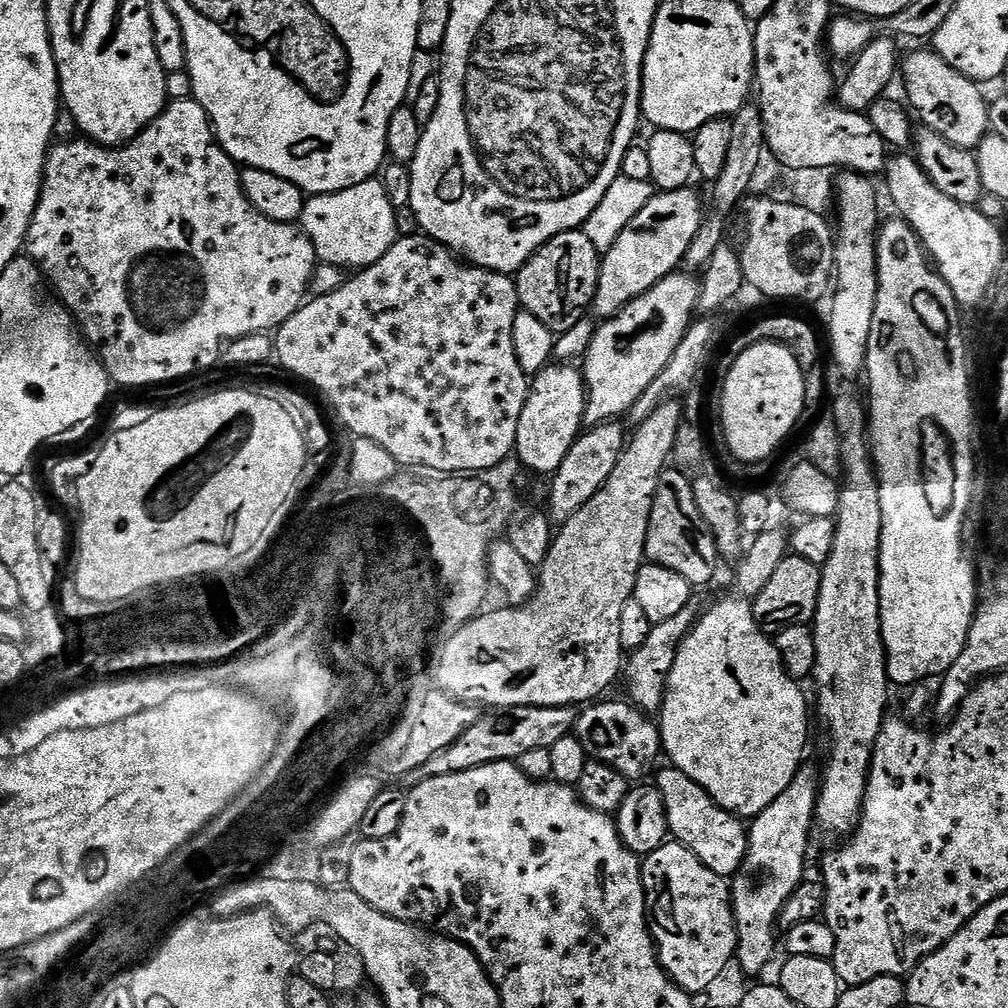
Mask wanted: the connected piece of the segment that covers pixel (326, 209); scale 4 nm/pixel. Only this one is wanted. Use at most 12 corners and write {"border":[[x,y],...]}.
{"border":[[373,178],[309,195],[298,224],[317,261],[378,262],[397,209]]}

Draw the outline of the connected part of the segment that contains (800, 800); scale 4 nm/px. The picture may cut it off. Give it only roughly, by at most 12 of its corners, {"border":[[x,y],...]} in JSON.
{"border":[[801,763],[731,877],[736,954],[760,972],[804,883],[822,772]]}

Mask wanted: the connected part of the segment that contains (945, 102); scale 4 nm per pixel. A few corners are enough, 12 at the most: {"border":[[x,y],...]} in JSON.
{"border":[[934,50],[903,57],[911,111],[946,142],[989,135],[981,85]]}

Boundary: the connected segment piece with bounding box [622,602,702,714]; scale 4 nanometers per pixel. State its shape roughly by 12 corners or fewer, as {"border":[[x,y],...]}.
{"border":[[693,602],[653,624],[622,668],[627,699],[659,713],[680,644],[702,615]]}

